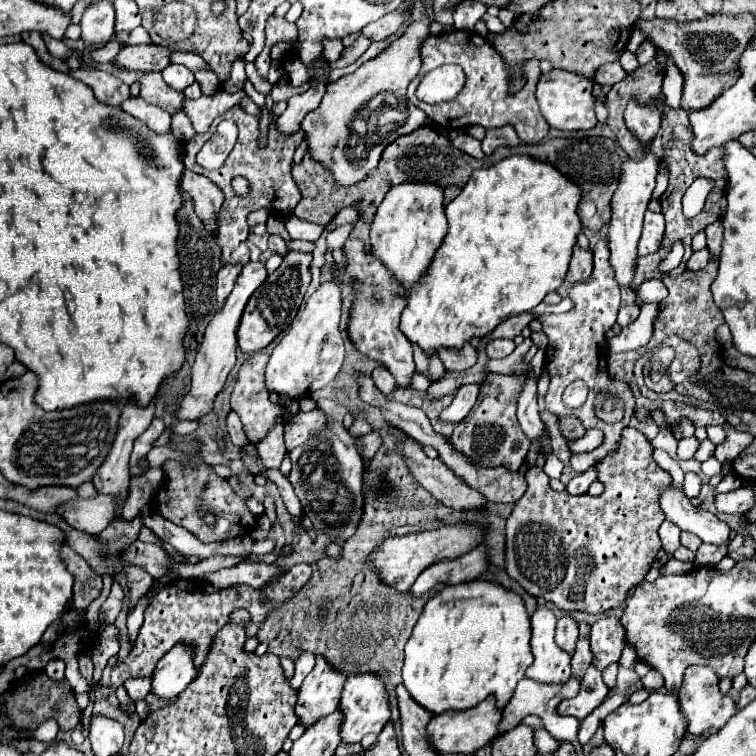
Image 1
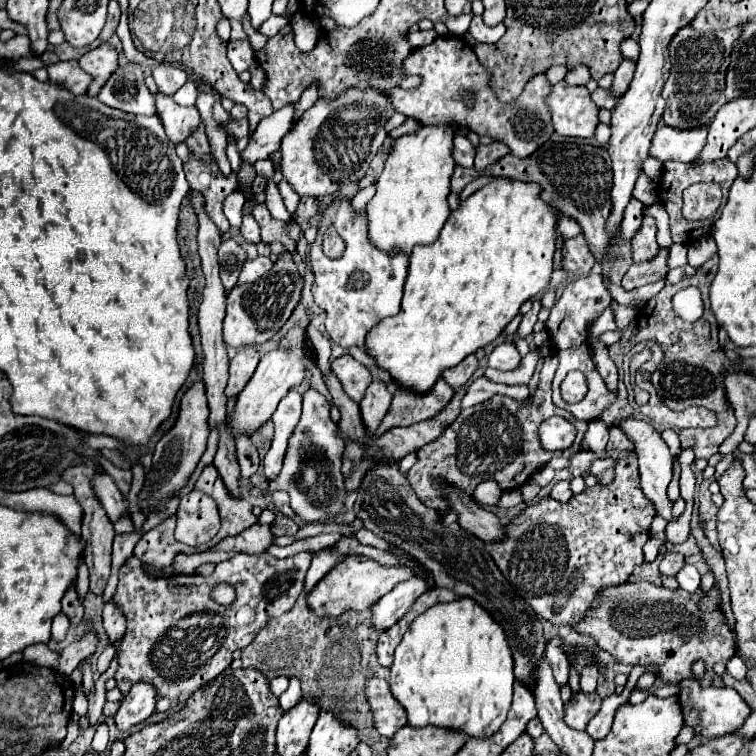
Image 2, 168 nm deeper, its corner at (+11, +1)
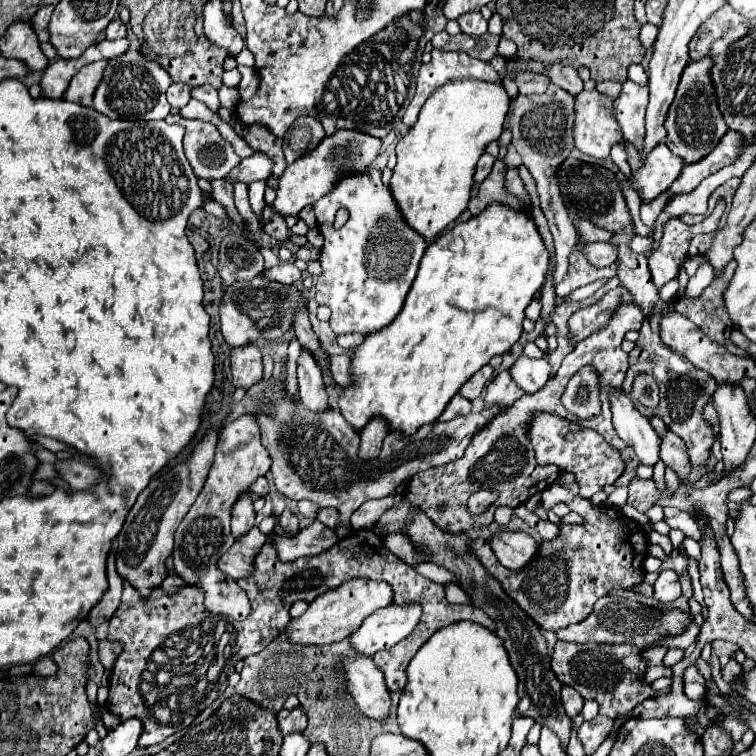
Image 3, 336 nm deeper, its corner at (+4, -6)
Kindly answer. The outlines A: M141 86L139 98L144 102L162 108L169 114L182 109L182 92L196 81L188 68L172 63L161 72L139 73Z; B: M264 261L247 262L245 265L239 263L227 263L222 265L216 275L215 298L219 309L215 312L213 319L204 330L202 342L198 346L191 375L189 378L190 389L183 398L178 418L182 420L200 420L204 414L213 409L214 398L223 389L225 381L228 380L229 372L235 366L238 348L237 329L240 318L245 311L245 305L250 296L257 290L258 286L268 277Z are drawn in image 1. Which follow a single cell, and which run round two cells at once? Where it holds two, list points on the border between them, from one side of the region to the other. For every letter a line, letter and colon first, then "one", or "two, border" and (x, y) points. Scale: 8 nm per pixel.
A: two, border (161, 72), (162, 79), (181, 92)
B: two, border (242, 265), (225, 301), (219, 306)

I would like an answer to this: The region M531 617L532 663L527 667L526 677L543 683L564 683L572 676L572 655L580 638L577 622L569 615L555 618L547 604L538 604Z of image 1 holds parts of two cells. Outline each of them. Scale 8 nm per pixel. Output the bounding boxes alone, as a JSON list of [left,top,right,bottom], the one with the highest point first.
[[526,604,572,683],[555,615,579,655]]

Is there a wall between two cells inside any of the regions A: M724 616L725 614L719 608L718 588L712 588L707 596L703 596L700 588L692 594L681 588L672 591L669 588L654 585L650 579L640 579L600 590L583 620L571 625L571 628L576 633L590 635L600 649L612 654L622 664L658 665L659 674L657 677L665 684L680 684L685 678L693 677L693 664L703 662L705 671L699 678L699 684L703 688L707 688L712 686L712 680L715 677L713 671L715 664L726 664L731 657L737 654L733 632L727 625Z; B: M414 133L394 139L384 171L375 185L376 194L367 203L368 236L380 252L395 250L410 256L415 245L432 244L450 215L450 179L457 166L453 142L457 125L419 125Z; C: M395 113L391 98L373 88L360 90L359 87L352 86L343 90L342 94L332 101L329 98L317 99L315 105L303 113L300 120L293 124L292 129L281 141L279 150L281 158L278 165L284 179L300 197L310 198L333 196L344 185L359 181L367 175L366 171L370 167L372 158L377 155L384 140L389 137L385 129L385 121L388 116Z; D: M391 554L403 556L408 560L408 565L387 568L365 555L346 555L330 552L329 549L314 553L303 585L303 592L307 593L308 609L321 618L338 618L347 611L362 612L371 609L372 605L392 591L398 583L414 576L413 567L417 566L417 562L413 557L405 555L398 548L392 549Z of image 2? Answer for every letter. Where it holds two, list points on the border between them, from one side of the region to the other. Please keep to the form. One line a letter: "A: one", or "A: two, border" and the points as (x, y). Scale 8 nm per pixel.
A: one
B: one
C: one
D: two, border (346, 555), (326, 574), (307, 594)

